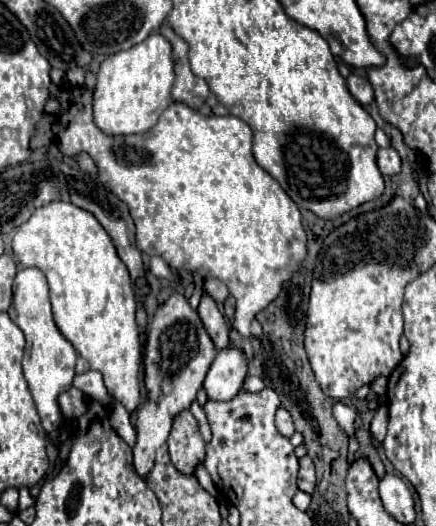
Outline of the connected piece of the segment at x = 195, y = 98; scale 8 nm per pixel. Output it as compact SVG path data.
M167 24L161 26L161 34L171 42L173 46L173 60L175 60L175 86L173 86L173 100L183 102L191 108L199 108L205 104L209 96L209 86L203 78L195 76L189 68L189 56L187 56L187 42L179 38Z

